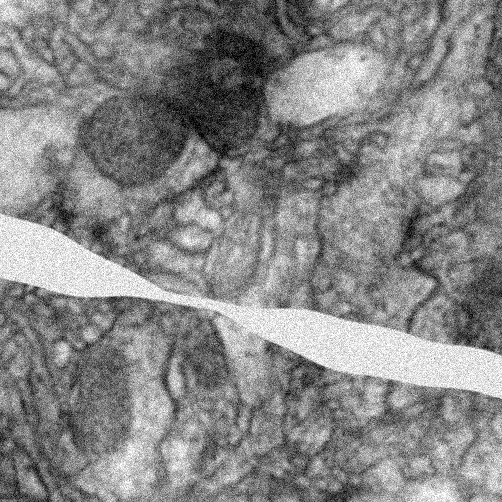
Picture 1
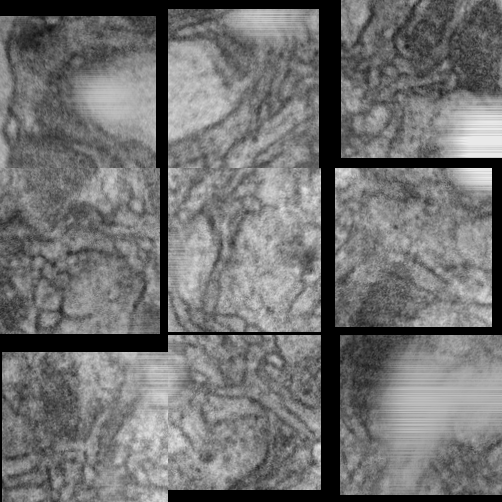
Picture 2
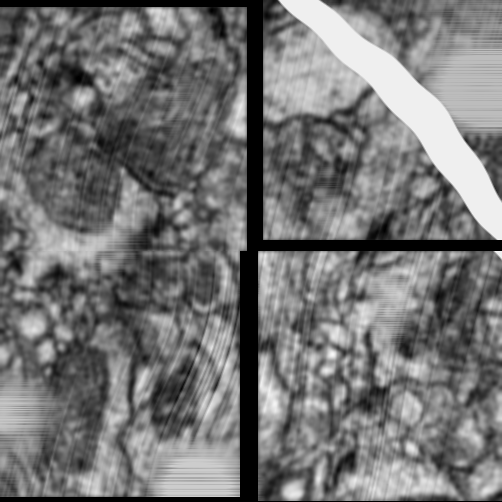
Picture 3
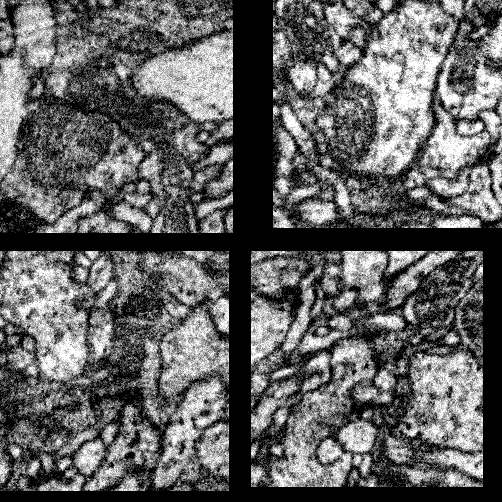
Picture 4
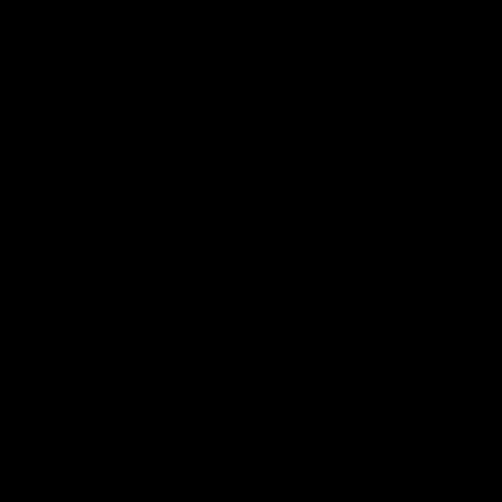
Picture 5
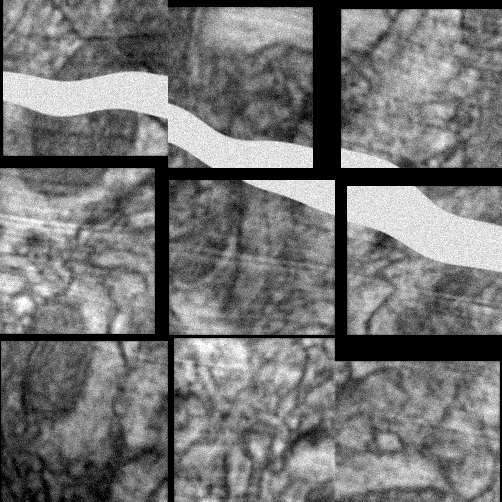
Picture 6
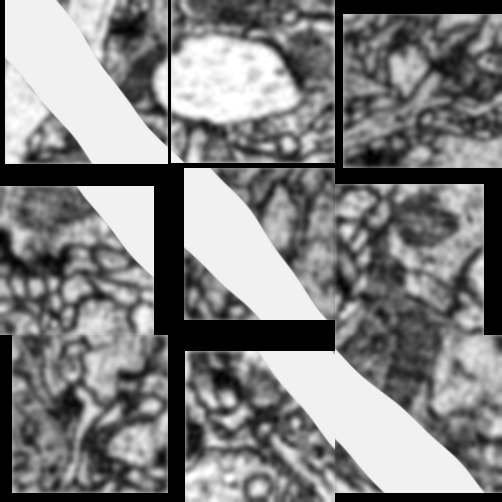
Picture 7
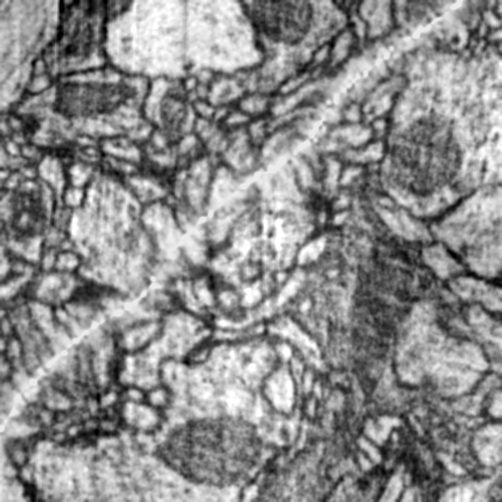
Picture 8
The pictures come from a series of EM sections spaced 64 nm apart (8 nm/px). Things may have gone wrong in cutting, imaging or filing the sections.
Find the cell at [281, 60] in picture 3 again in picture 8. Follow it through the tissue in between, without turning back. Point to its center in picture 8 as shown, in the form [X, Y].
[177, 26]

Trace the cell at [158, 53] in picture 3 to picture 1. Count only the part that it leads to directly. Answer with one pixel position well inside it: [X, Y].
[209, 5]

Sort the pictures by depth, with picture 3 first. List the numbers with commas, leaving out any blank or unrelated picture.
3, 6, 1, 4, 2, 7, 8

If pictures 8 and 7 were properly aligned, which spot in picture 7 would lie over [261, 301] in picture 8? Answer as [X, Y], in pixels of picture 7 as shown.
[253, 410]

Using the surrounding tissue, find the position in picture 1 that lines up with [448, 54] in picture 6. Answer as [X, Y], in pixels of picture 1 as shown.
[472, 96]

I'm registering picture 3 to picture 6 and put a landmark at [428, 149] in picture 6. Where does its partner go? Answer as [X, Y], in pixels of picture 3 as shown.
[410, 197]

